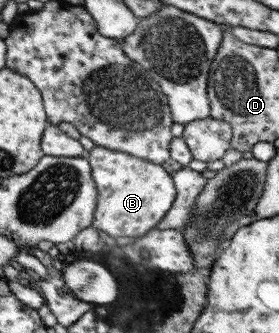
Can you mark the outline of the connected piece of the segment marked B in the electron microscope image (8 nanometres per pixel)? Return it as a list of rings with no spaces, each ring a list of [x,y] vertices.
[[[96,145],[86,152],[85,156],[91,165],[93,180],[96,181],[96,187],[100,191],[92,227],[106,231],[108,235],[114,235],[114,237],[144,235],[172,207],[177,190],[172,176],[161,165],[135,155]]]

